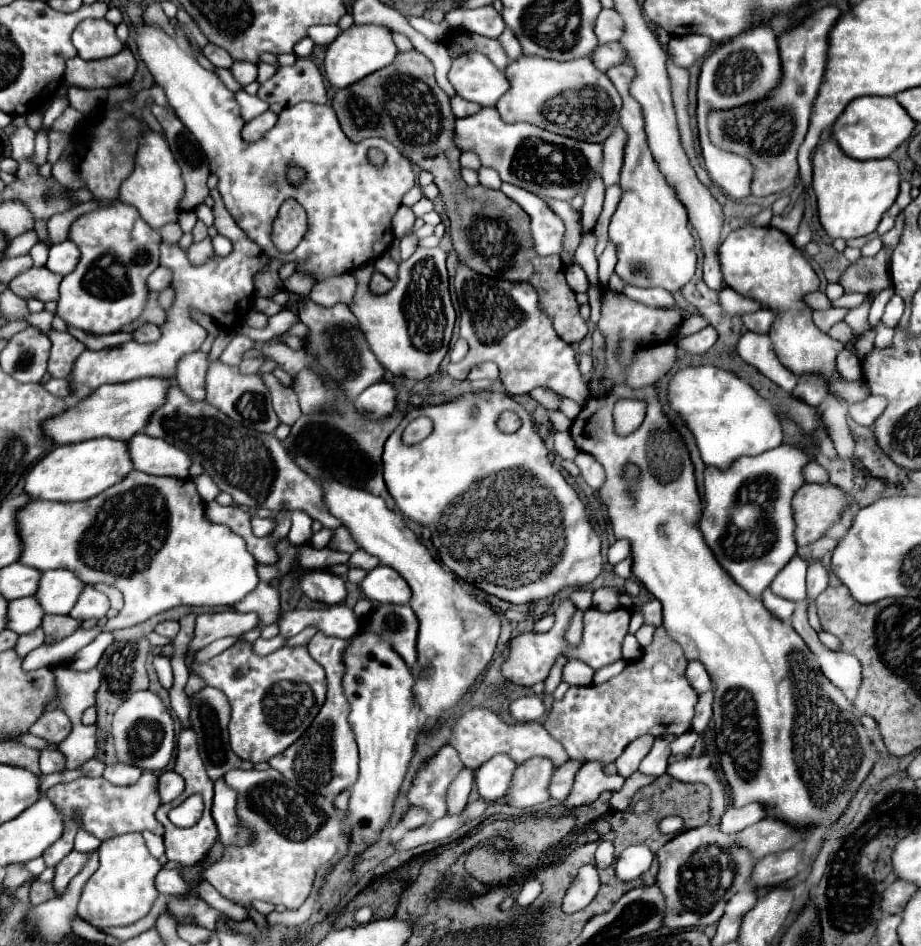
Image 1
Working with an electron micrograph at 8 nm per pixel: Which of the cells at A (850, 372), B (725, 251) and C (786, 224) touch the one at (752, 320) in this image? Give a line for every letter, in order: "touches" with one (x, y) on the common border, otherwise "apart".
A: apart
B: touches (776, 319)
C: apart

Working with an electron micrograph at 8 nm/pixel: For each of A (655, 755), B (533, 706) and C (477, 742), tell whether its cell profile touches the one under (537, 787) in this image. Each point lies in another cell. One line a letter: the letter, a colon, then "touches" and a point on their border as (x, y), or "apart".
A: apart
B: apart
C: touches (539, 756)

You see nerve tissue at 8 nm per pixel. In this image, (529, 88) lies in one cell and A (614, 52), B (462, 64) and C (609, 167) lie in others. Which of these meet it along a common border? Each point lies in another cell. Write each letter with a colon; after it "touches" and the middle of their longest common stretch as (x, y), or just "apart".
A: touches (595, 66)
B: touches (508, 87)
C: touches (610, 133)

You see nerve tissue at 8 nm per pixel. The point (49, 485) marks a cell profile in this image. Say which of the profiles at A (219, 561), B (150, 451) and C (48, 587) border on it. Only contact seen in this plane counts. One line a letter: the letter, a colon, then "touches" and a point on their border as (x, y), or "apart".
A: touches (82, 500)
B: touches (129, 456)
C: apart

